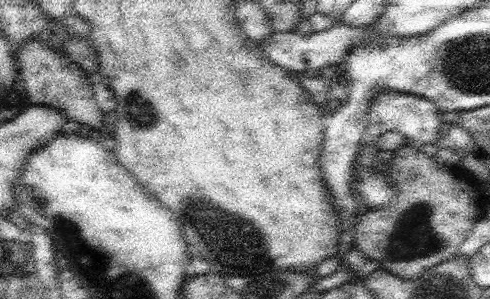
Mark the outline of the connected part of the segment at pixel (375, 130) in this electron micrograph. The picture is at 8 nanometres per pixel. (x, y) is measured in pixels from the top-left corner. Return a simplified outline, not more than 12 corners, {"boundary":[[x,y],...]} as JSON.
{"boundary":[[411,92],[375,94],[360,149],[397,130],[436,143],[438,105]]}

